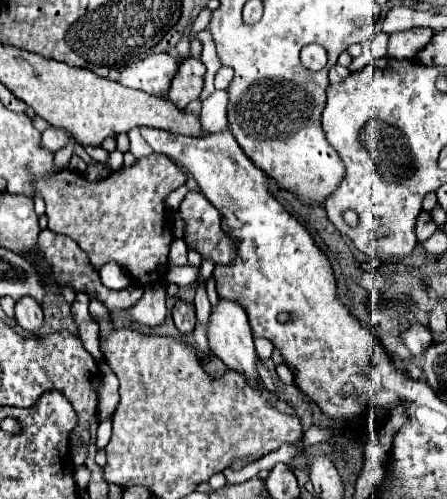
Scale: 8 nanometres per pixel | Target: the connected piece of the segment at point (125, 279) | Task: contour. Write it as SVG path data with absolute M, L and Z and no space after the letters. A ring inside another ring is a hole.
M107 263L105 267L101 267L99 269L99 277L101 277L105 287L115 289L115 291L121 291L121 289L125 289L131 283L129 273L123 267L115 265L115 263Z

